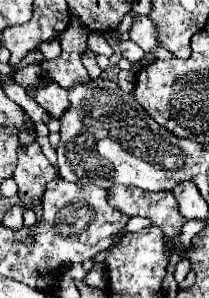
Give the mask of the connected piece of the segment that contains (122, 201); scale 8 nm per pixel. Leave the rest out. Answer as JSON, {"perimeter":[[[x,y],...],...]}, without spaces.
{"perimeter":[[[114,184],[108,190],[108,204],[122,212],[124,216],[142,216],[150,218],[154,226],[158,226],[164,232],[164,244],[168,256],[180,254],[180,258],[188,256],[190,248],[178,250],[176,248],[176,236],[180,234],[186,218],[180,214],[176,198],[170,190],[166,192],[148,192],[140,190],[134,186],[124,186],[124,184]]]}

